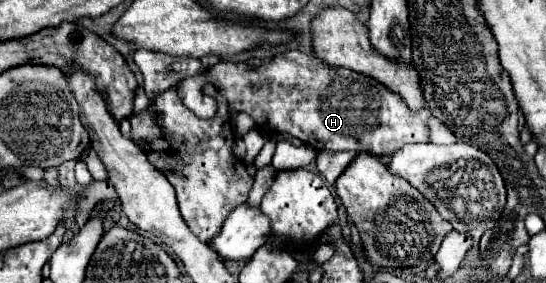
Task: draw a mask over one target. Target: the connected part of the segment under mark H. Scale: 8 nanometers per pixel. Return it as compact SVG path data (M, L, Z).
M295 49L277 53L273 59L261 63L259 67L249 67L247 63L221 61L201 75L183 79L177 87L177 95L183 101L183 105L198 117L211 119L217 112L217 102L203 93L205 83L213 83L217 91L225 95L227 103L233 107L235 113L247 113L255 123L259 123L257 129L263 135L273 137L277 133L291 133L293 137L301 139L309 147L315 147L317 151L367 151L373 155L389 155L405 143L429 143L431 111L427 107L423 107L421 111L409 111L405 101L377 79L345 67L327 65L315 55L301 53Z

